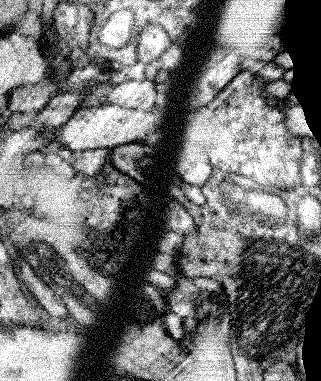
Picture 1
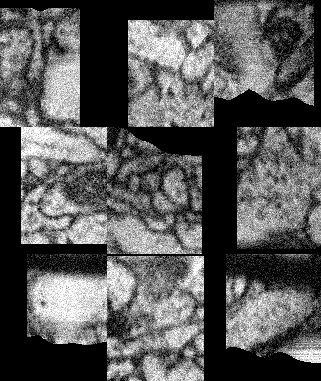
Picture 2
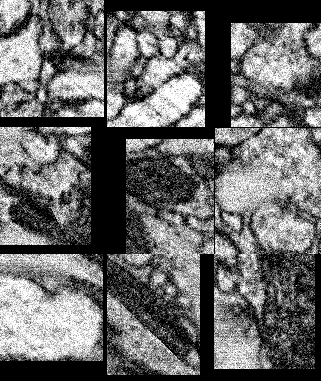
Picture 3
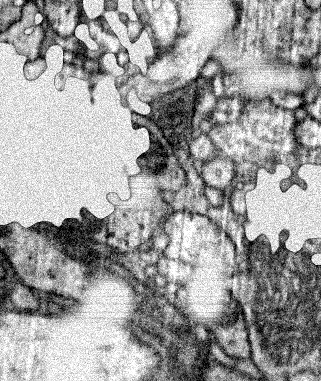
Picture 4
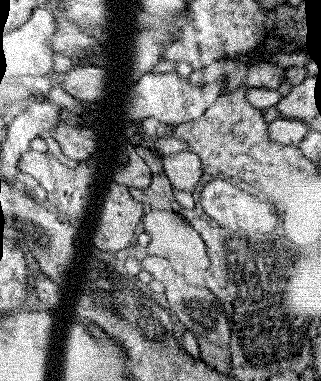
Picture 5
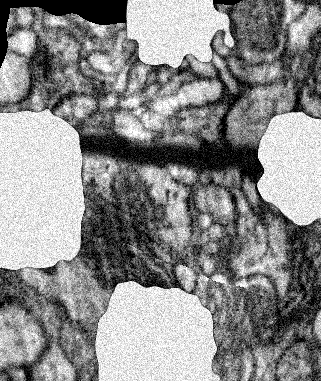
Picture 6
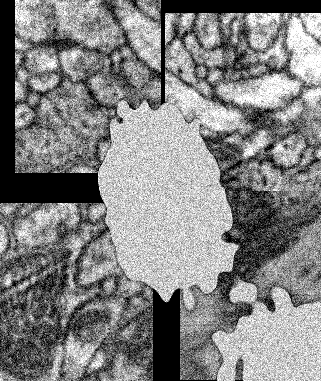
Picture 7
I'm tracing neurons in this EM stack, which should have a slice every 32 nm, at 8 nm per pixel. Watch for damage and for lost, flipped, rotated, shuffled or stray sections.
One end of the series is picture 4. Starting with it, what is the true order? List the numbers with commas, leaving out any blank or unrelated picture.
4, 7, 5, 3, 2, 1, 6

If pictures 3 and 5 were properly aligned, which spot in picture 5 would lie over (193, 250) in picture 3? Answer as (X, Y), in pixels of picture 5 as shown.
(138, 221)

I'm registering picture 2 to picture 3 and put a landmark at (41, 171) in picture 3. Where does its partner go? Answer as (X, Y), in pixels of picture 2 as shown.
(200, 90)

